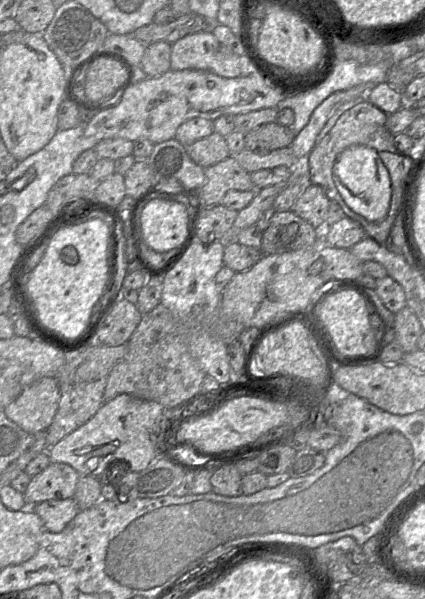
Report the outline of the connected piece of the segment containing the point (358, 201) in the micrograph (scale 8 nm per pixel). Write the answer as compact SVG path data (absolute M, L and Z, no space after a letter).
M350 146L342 151L333 166L333 181L347 206L370 222L382 221L387 216L392 186L389 172L378 152L368 146Z

